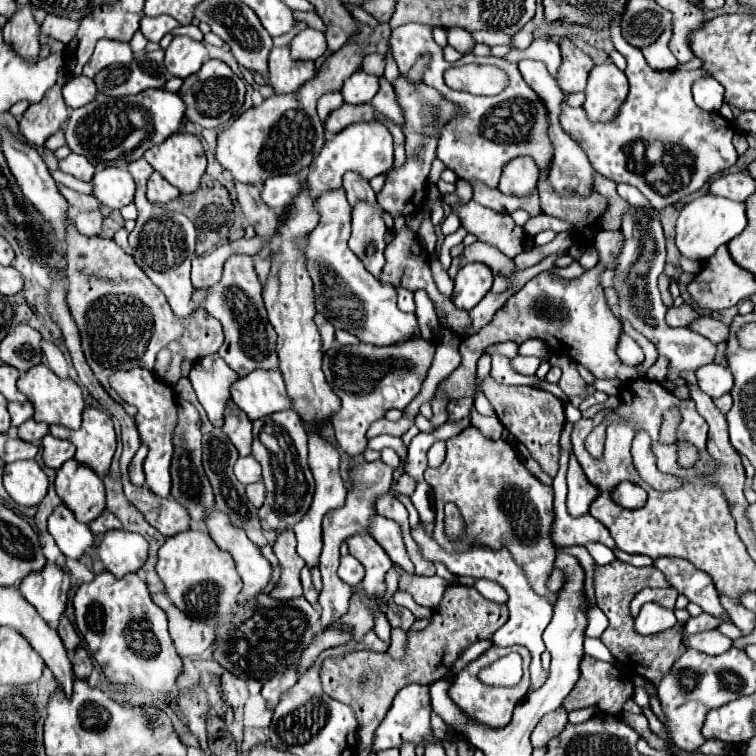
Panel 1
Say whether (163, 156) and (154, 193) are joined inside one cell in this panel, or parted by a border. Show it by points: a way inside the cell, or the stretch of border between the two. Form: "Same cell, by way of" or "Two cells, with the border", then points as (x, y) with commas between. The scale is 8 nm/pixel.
Two cells, with the border (154, 170), (161, 173), (173, 187), (180, 191), (180, 194)

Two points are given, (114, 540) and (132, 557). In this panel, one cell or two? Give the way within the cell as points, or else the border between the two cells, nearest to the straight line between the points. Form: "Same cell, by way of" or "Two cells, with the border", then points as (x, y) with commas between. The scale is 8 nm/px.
Same cell, by way of (123, 548)

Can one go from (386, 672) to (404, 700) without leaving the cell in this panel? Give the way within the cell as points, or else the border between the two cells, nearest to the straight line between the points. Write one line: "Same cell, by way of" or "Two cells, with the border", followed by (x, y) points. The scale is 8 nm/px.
Two cells, with the border (373, 744), (375, 731), (383, 722), (383, 719), (385, 719), (397, 693), (405, 686), (411, 684), (430, 686)

